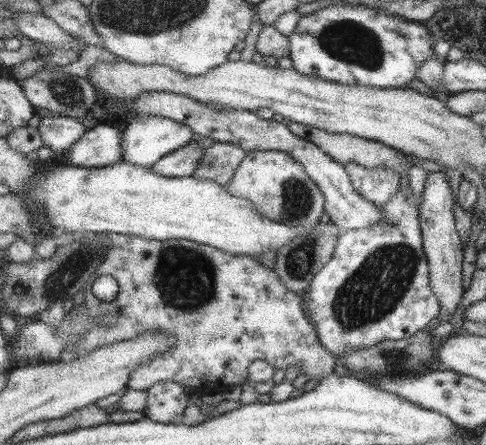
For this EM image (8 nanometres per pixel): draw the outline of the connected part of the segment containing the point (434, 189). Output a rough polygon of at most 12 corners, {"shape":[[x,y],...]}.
{"shape":[[427,172],[419,210],[428,277],[442,310],[455,316],[461,242],[453,194]]}

